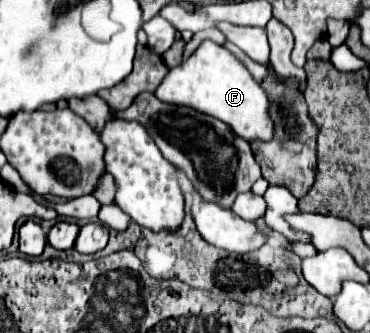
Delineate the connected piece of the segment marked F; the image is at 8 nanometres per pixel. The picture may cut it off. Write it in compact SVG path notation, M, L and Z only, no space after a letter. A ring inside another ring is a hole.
M203 40L189 58L171 68L153 94L165 104L189 106L197 112L219 118L245 140L267 140L273 134L267 94L245 68L245 64L241 64L229 50L211 40Z

